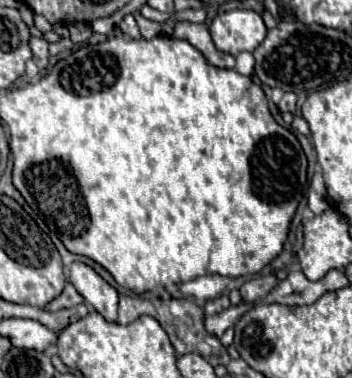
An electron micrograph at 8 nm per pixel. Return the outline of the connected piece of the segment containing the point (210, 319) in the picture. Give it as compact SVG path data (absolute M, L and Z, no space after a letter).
M240 304L240 306L230 306L228 310L220 312L220 314L214 314L214 316L204 316L204 328L208 330L208 334L214 334L214 336L222 336L226 328L230 328L252 304Z

